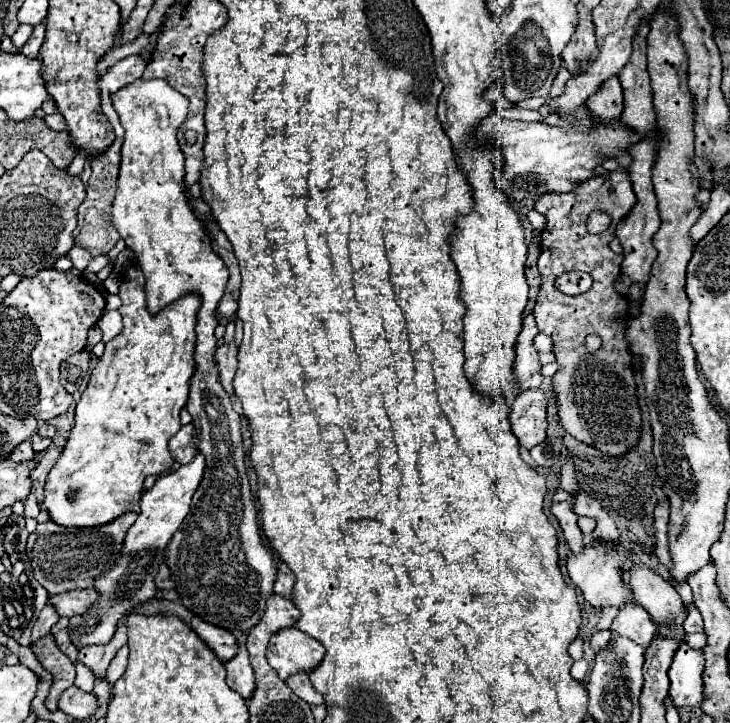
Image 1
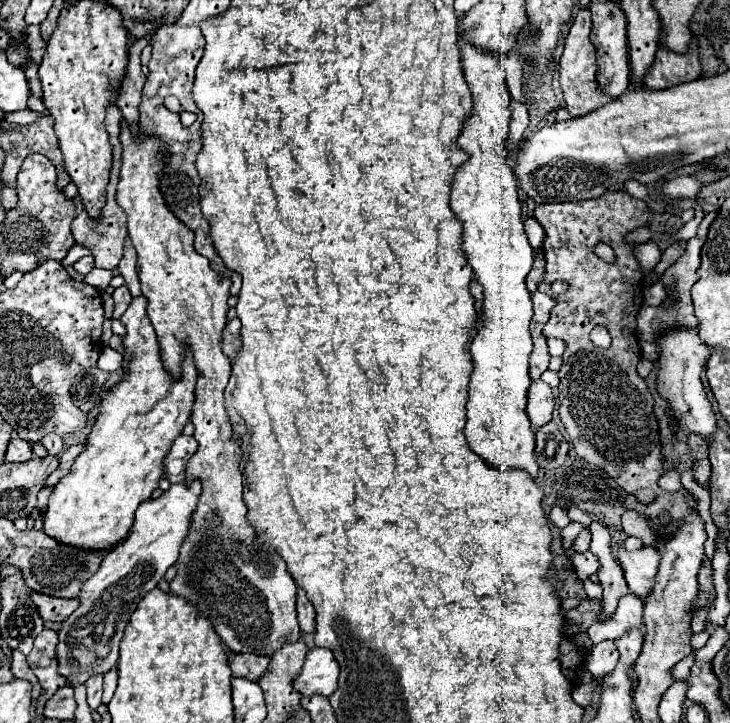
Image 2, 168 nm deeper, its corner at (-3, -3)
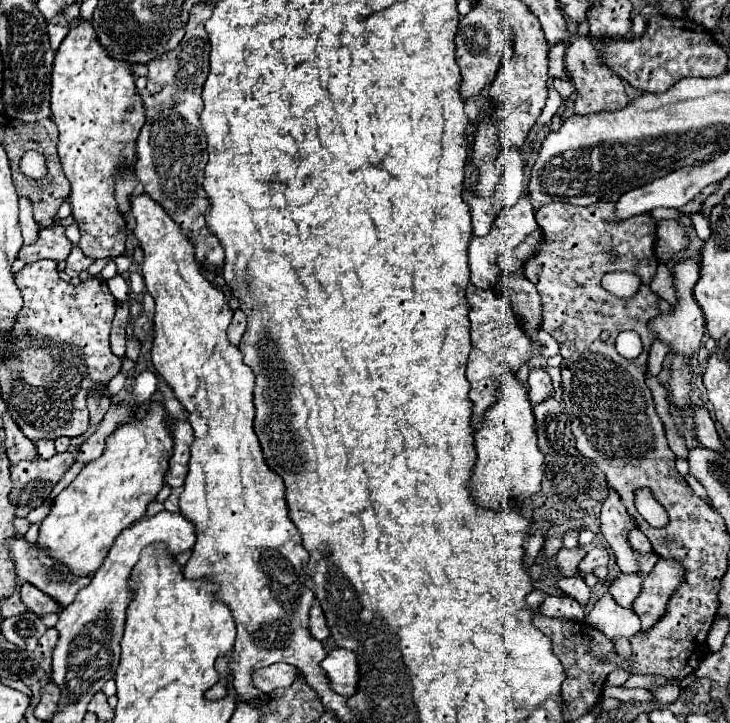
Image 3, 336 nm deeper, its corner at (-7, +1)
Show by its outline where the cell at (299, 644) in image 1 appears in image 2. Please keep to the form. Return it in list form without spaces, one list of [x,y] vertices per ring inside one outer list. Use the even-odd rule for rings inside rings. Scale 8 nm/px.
[[[310,648],[302,666],[302,672],[294,678],[292,686],[300,694],[328,696],[338,686],[338,662],[328,648]]]

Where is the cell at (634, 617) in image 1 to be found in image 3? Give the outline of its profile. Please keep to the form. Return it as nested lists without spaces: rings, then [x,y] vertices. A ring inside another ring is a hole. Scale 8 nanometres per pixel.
[[[620,572],[612,584],[610,584],[610,594],[612,598],[624,606],[624,608],[630,608],[634,598],[638,596],[640,592],[640,586],[642,586],[642,576],[636,576],[636,574],[624,574]]]

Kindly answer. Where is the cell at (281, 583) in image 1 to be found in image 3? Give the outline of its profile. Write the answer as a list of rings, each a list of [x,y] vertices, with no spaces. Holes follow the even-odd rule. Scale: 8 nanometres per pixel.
[[[314,602],[312,610],[310,610],[310,634],[316,640],[320,640],[320,642],[324,642],[326,638],[330,638],[330,630],[326,626],[326,618],[324,618],[324,612],[322,612],[322,608],[320,608],[318,602]]]

